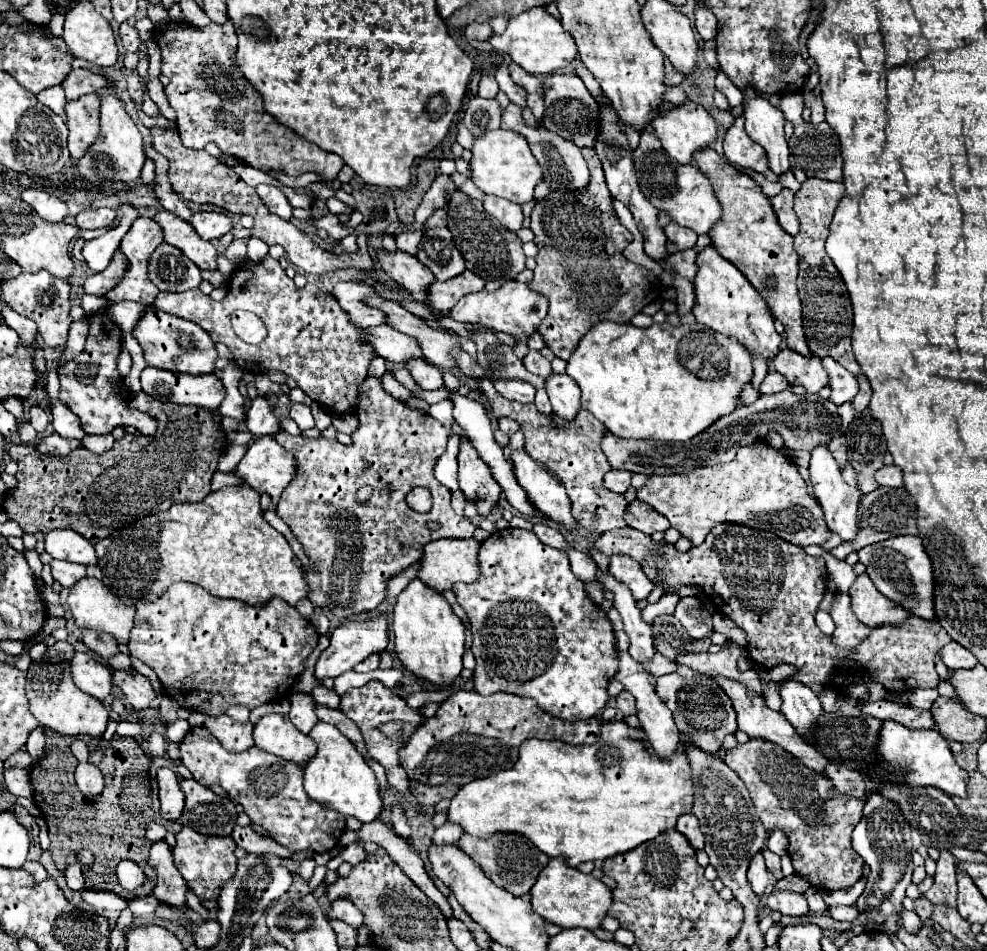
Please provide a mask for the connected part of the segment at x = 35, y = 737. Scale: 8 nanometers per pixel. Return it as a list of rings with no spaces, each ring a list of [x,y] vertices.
[[[42,727],[31,732],[26,743],[26,749],[34,762],[38,762],[45,755],[45,735]]]

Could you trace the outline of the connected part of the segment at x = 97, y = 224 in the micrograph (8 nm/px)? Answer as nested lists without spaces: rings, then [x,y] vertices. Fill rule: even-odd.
[[[92,208],[92,210],[84,210],[76,216],[76,226],[82,230],[96,230],[96,228],[104,228],[110,226],[112,220],[116,218],[114,208]]]

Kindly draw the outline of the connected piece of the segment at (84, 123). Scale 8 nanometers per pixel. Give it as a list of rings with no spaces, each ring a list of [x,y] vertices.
[[[84,94],[78,100],[68,100],[64,106],[68,118],[68,150],[74,162],[82,158],[82,154],[90,148],[94,138],[98,136],[98,114],[100,114],[100,96]]]

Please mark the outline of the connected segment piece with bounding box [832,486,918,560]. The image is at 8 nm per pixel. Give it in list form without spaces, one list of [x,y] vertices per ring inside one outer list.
[[[876,488],[874,492],[862,496],[860,500],[860,508],[858,508],[858,538],[852,544],[842,542],[838,548],[832,550],[832,554],[838,560],[844,560],[852,550],[864,548],[868,544],[874,544],[874,540],[882,542],[894,536],[902,536],[902,534],[918,534],[918,526],[916,526],[918,514],[916,514],[916,502],[912,500],[912,496],[904,490],[904,488]]]

